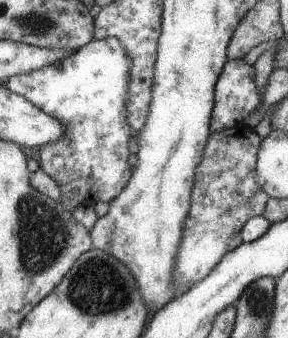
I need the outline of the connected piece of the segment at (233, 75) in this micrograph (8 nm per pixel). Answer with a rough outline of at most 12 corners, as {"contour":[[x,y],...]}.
{"contour":[[228,59],[214,87],[210,133],[261,105],[254,67]]}

